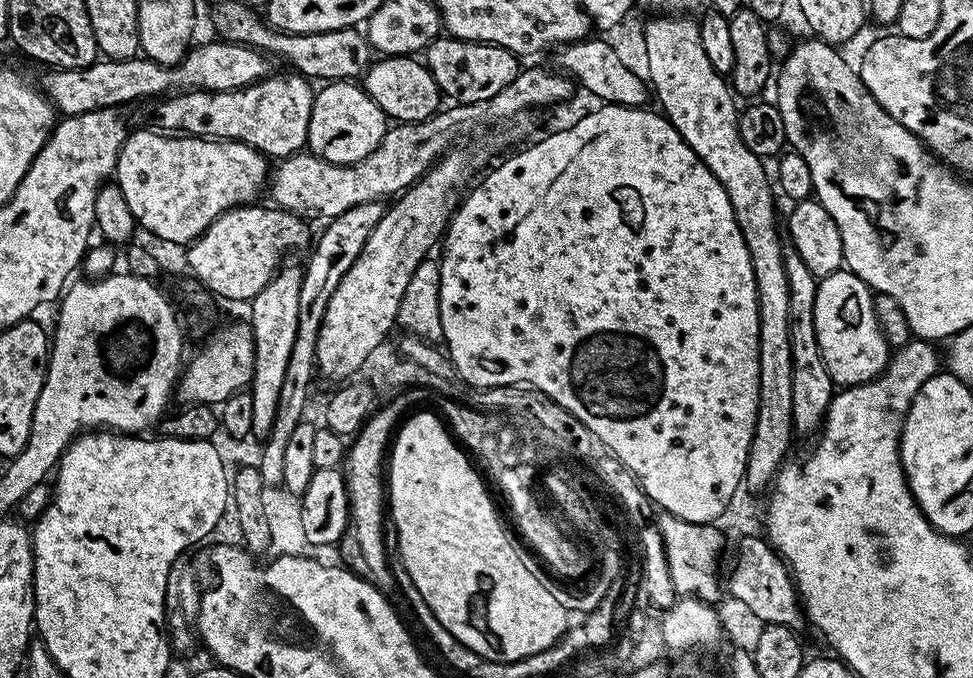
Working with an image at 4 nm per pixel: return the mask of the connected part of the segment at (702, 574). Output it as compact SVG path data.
M660 512L654 523L664 546L664 561L668 564L670 582L674 582L676 593L684 598L716 602L720 592L722 596L722 580L716 577L716 567L724 552L724 536L719 532L719 527L716 524L686 522L669 512Z

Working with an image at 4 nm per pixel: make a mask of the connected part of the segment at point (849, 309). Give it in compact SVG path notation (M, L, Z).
M841 270L823 277L816 286L814 302L814 326L818 334L818 346L822 354L822 362L826 362L826 370L830 374L833 385L852 388L856 384L865 384L876 379L888 366L890 349L882 330L878 326L878 318L874 314L873 291L862 278L852 272Z

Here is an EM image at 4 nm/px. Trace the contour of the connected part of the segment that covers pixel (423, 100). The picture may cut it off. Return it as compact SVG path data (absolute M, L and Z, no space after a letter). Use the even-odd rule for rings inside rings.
M386 56L369 63L362 76L362 87L365 94L384 111L385 117L392 119L393 116L396 122L413 124L429 120L442 108L438 82L434 82L427 64L412 56Z

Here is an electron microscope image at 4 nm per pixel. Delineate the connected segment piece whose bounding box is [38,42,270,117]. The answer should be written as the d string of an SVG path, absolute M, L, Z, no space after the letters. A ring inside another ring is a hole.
M215 42L216 44L204 44L201 48L194 47L188 50L182 61L172 67L160 65L156 61L147 58L133 58L131 60L97 59L95 63L84 68L59 68L45 71L44 77L38 81L39 87L49 104L61 117L87 114L90 111L98 111L103 108L123 109L123 104L132 104L135 100L144 100L147 96L160 96L171 93L173 90L199 90L202 92L225 92L235 88L244 88L247 84L253 84L263 80L269 75L269 57L255 48L247 48L241 44L229 44L227 42Z

